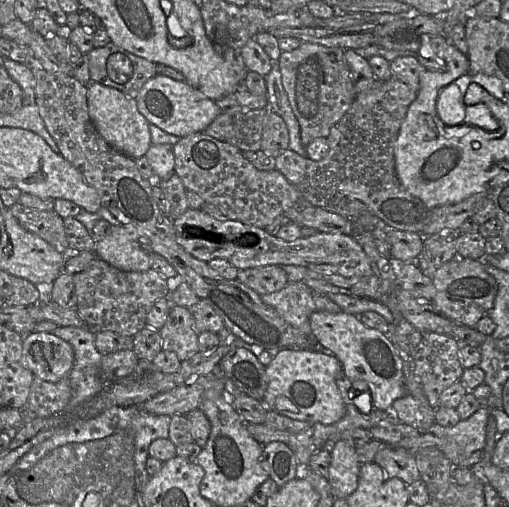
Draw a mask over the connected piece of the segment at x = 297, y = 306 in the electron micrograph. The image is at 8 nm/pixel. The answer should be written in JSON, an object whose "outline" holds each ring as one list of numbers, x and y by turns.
{"outline":[[302,281,289,282,284,288,277,292,270,294,260,295,262,301,275,308,279,315,284,319,284,321,290,325,295,331,310,337,314,341,311,334,309,318,312,313,316,311,325,311,329,313,339,313,342,309,334,303,326,294,316,292,315,290,309,288]]}

